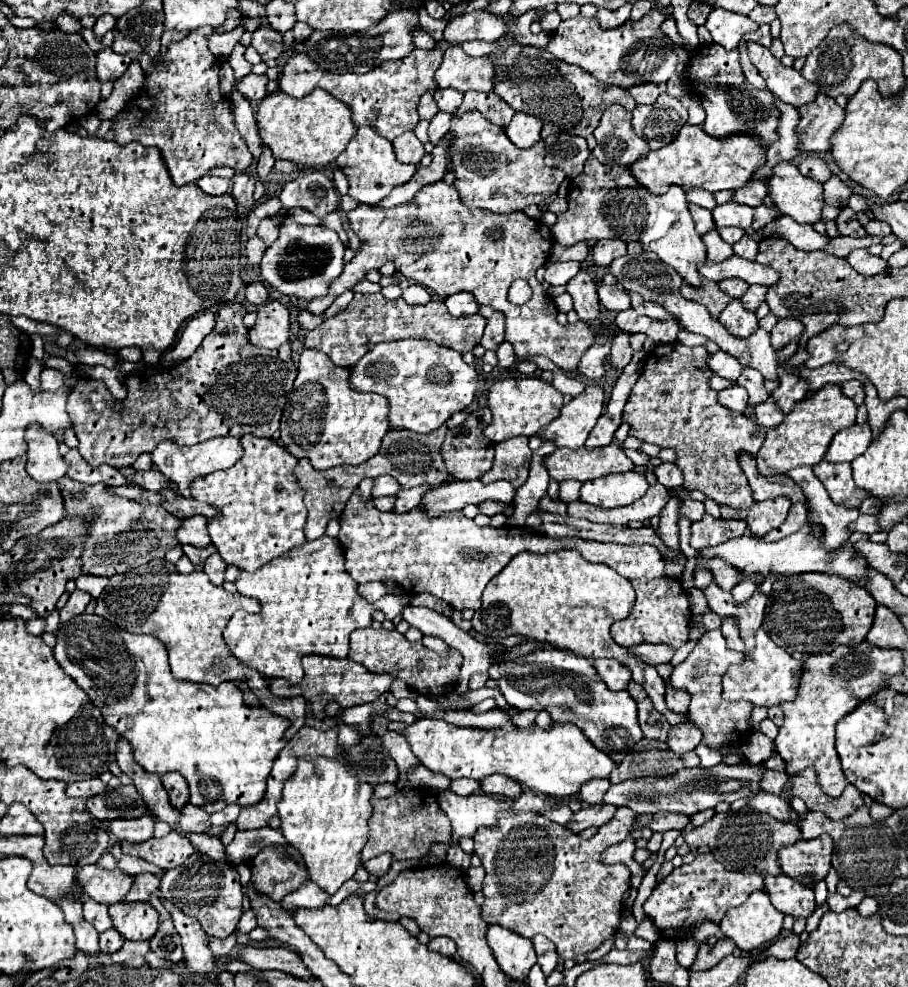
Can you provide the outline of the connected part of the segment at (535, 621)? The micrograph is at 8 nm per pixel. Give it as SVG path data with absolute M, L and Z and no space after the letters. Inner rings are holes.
M558 551L546 555L520 553L486 585L482 607L474 613L472 627L486 637L520 635L524 639L550 643L586 659L618 659L632 671L632 679L644 687L654 707L668 719L670 725L686 723L690 717L676 715L666 707L666 683L656 669L640 659L632 659L628 651L610 637L610 625L626 619L632 607L634 589L630 581L606 565L584 561L578 551Z

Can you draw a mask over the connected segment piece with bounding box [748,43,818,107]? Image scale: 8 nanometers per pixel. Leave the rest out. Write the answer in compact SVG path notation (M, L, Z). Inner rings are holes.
M748 43L748 55L758 69L758 73L764 77L768 89L782 101L790 103L794 107L812 103L818 95L818 87L810 81L806 81L800 71L792 67L784 67L772 53L770 49L758 45L758 43Z

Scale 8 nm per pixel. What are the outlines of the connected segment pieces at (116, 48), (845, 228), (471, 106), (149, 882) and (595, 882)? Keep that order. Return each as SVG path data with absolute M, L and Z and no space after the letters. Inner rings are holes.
M114 29L112 51L114 51L114 53L120 53L120 55L132 55L132 59L138 59L136 55L142 53L142 47L140 47L134 39L128 39L128 37L122 35L118 29Z
M842 207L840 217L836 219L838 231L840 235L848 235L848 237L866 237L864 227L860 225L860 221L856 219L856 211L852 211L850 207Z
M466 91L464 93L464 101L460 105L460 109L456 111L456 115L462 115L464 111L480 111L486 119L490 119L492 123L496 123L498 127L506 127L506 123L510 123L514 109L504 103L496 93L478 93L478 91Z
M140 873L140 875L136 875L134 877L134 885L126 893L124 901L126 903L138 903L138 901L148 903L150 895L158 891L158 883L160 883L160 879L156 875L152 875L152 873Z
M618 807L614 817L602 825L592 839L580 839L564 825L550 821L540 813L502 811L494 827L480 827L474 833L474 853L486 869L482 883L482 893L486 897L482 903L482 919L488 925L500 925L528 939L542 933L554 941L562 959L574 959L594 951L602 945L602 941L616 935L622 915L622 895L630 887L630 869L624 863L606 865L600 861L600 855L610 845L622 843L630 835L636 817L638 815L632 809Z

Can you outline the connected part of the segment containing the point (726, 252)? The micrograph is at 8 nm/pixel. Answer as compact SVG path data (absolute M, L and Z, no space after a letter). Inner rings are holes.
M716 231L706 233L702 239L704 239L706 247L708 247L708 259L710 259L710 261L722 263L722 261L730 259L730 255L734 255L732 245L726 245L726 243L720 239L720 235L718 235Z

